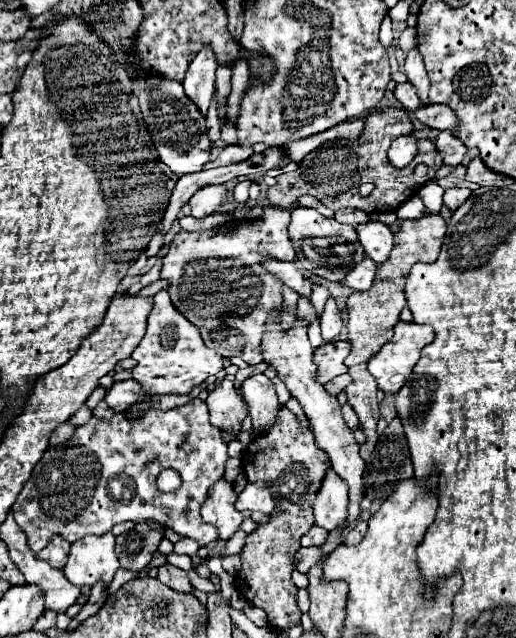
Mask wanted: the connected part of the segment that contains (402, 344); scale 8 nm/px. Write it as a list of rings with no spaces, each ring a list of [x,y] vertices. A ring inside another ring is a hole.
[[[399,321],[395,325],[395,335],[391,341],[387,341],[371,359],[369,359],[369,371],[375,375],[377,379],[377,387],[385,393],[385,395],[397,395],[399,389],[405,385],[405,381],[409,379],[415,363],[419,361],[421,349],[425,345],[429,345],[435,337],[433,329],[429,325],[417,325],[417,323],[405,323]]]

